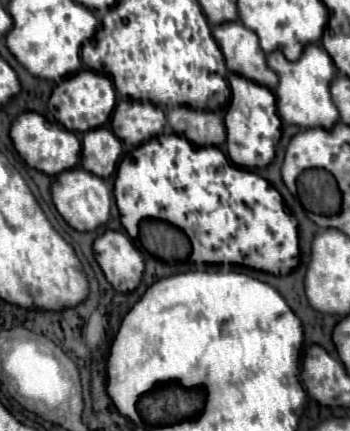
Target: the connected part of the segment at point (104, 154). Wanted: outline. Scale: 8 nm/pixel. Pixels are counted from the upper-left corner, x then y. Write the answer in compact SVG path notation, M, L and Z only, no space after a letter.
M100 126L82 134L80 164L88 172L100 178L112 178L122 156L122 142L110 132L110 128Z

